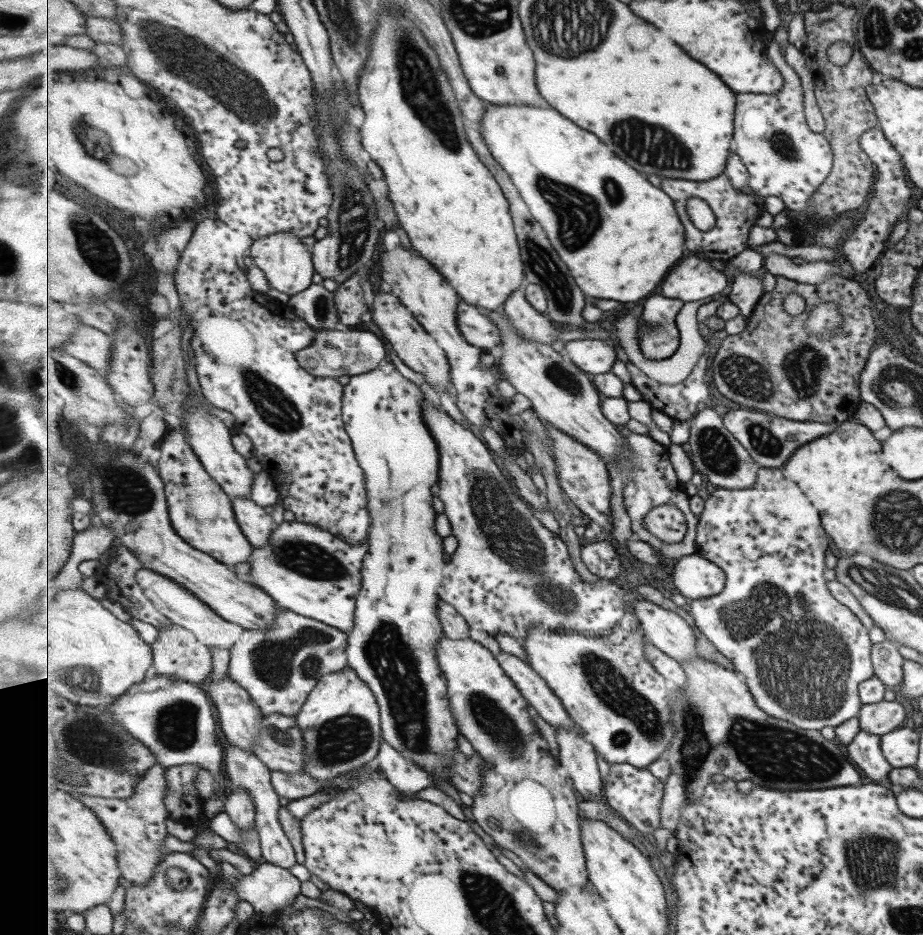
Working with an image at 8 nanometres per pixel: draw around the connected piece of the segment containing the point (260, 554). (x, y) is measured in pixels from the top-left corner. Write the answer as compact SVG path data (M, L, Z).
M283 521L271 533L268 545L254 547L249 562L252 583L268 592L279 606L348 633L356 626L356 600L364 584L362 571L369 547L369 540L356 545L316 524Z

